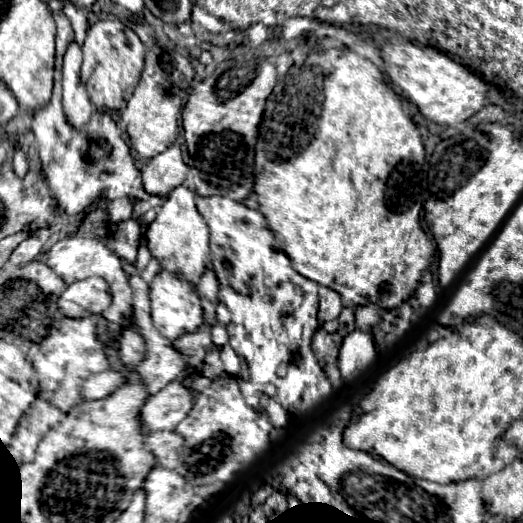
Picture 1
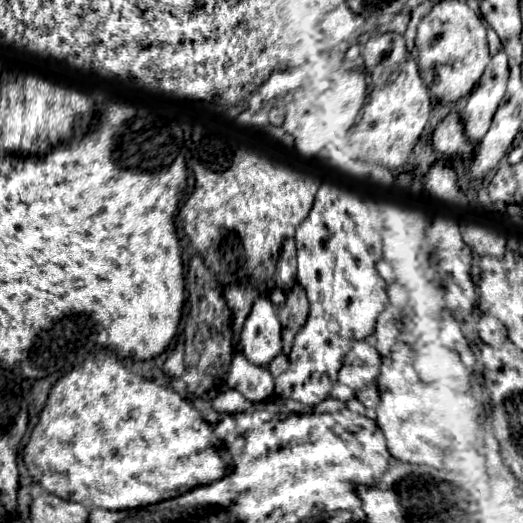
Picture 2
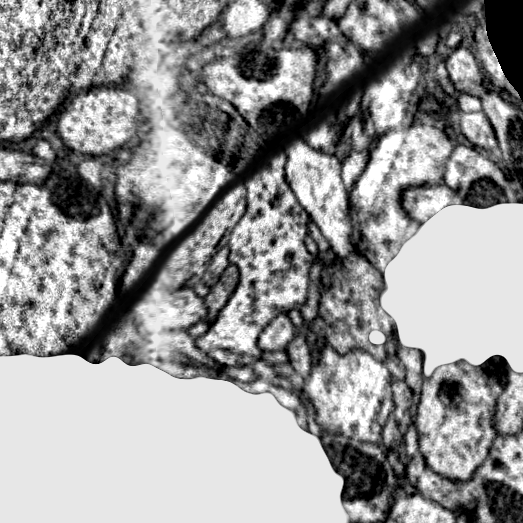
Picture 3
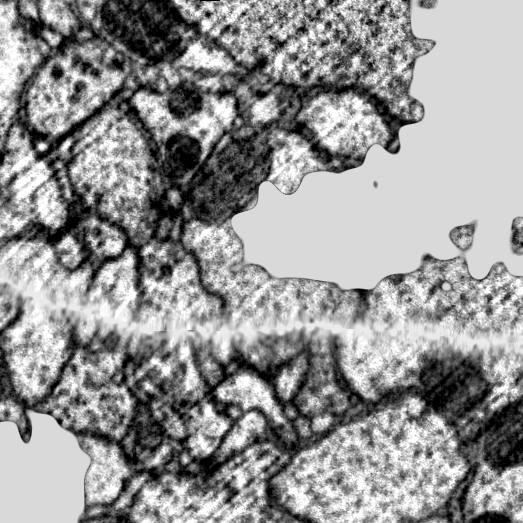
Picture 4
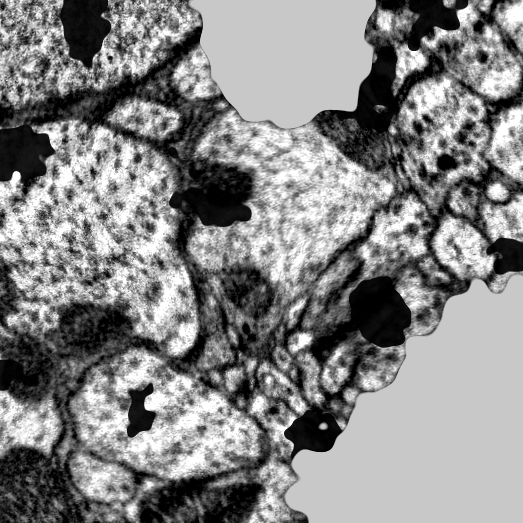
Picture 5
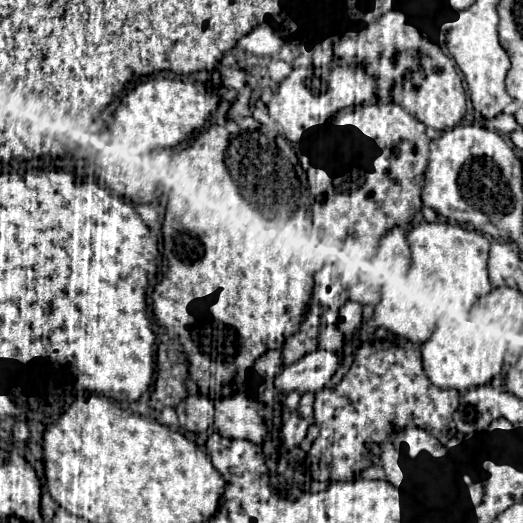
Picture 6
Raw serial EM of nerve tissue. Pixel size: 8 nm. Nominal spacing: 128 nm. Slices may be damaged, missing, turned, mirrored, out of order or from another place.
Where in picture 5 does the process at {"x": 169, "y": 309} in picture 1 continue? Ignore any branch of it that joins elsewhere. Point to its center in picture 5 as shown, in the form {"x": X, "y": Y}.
{"x": 497, "y": 193}

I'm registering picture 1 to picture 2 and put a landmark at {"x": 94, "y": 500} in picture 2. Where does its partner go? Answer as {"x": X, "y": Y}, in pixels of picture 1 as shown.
{"x": 463, "y": 478}

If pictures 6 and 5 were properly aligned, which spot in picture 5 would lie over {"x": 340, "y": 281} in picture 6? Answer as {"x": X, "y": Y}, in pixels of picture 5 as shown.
{"x": 399, "y": 235}

